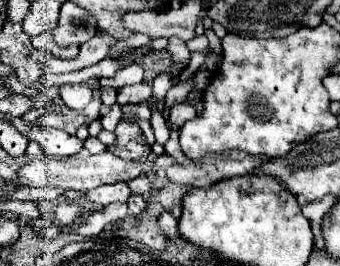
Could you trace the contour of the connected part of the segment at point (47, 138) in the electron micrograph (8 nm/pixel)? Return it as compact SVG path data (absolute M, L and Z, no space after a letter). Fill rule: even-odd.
M33 107L31 111L27 111L23 117L21 117L31 129L29 129L29 139L31 141L37 141L43 151L55 159L61 159L61 157L71 157L75 153L79 153L83 149L83 141L77 139L75 135L69 135L65 131L59 131L59 129L45 129L39 125L39 113L37 109Z

